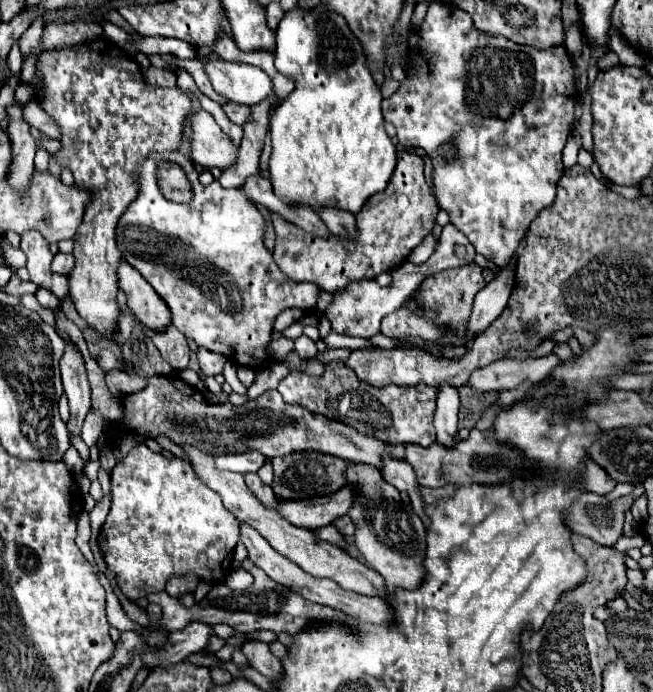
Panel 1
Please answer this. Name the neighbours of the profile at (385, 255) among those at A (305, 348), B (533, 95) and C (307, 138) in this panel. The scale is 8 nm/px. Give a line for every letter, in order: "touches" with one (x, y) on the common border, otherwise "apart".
A: apart
B: touches (437, 201)
C: touches (384, 188)

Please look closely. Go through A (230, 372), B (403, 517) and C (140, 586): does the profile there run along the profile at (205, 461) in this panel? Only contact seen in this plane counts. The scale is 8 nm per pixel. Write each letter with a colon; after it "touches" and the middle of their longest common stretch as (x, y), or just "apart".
A: apart
B: touches (378, 573)
C: touches (214, 491)

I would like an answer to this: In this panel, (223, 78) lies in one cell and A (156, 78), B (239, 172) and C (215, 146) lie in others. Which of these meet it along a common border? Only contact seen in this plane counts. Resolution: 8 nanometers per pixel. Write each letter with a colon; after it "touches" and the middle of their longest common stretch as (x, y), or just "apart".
A: apart
B: touches (262, 100)
C: apart

